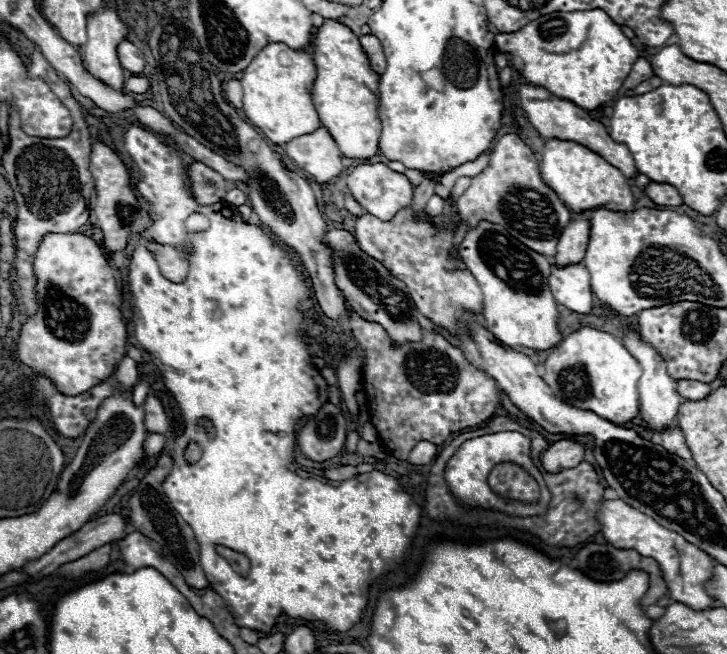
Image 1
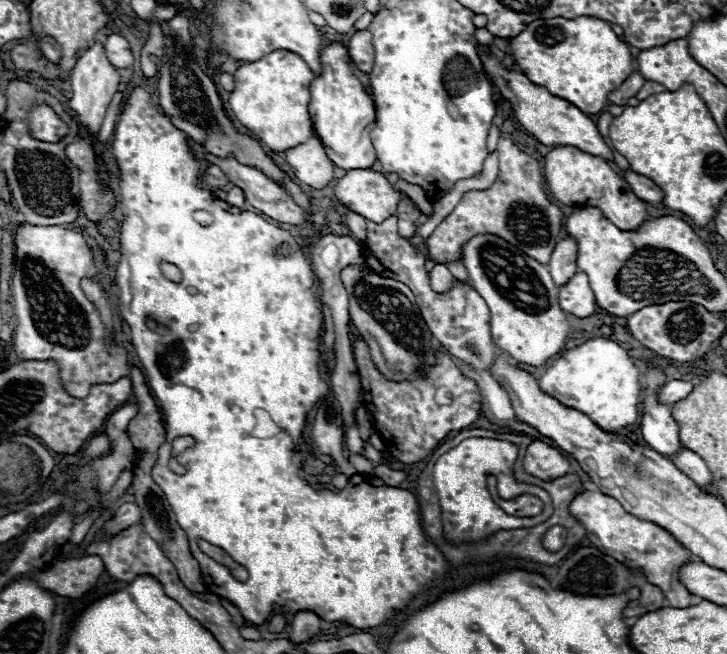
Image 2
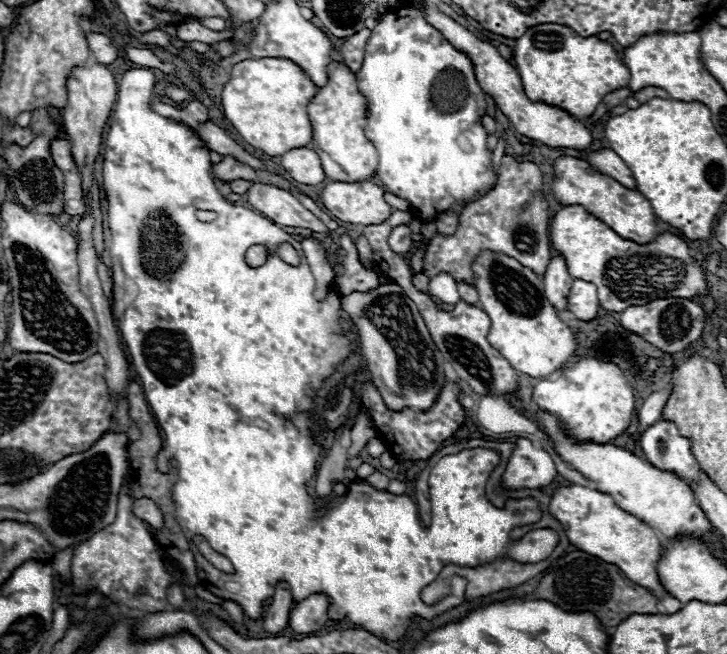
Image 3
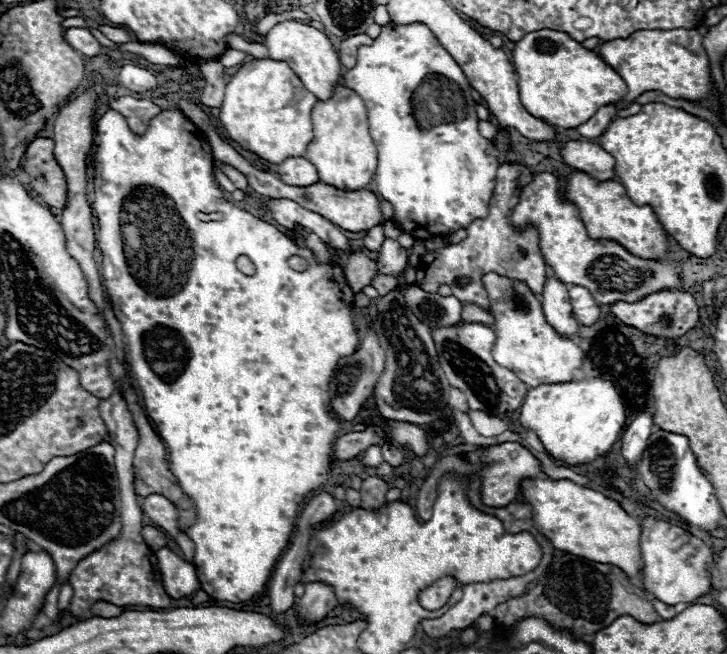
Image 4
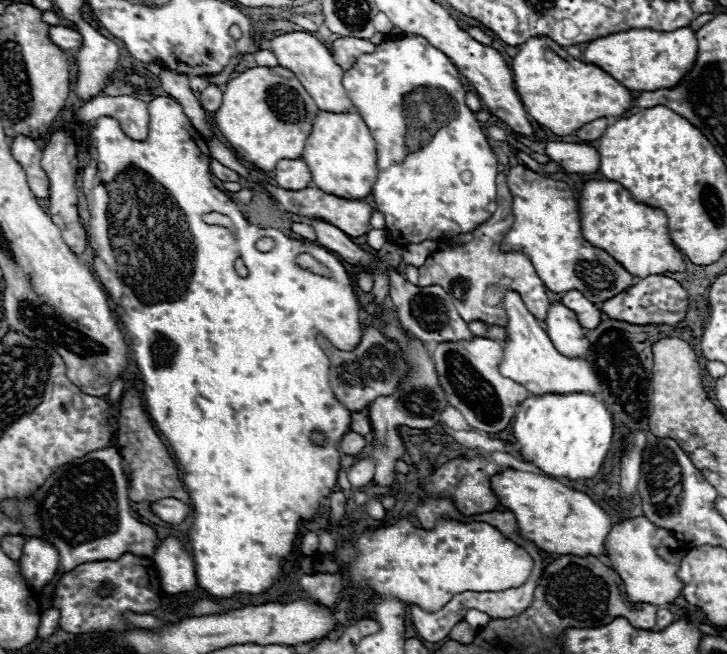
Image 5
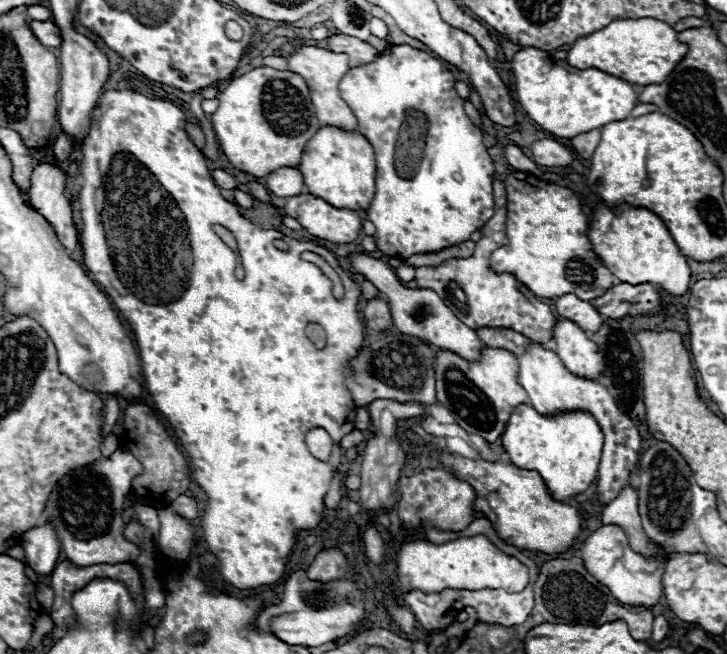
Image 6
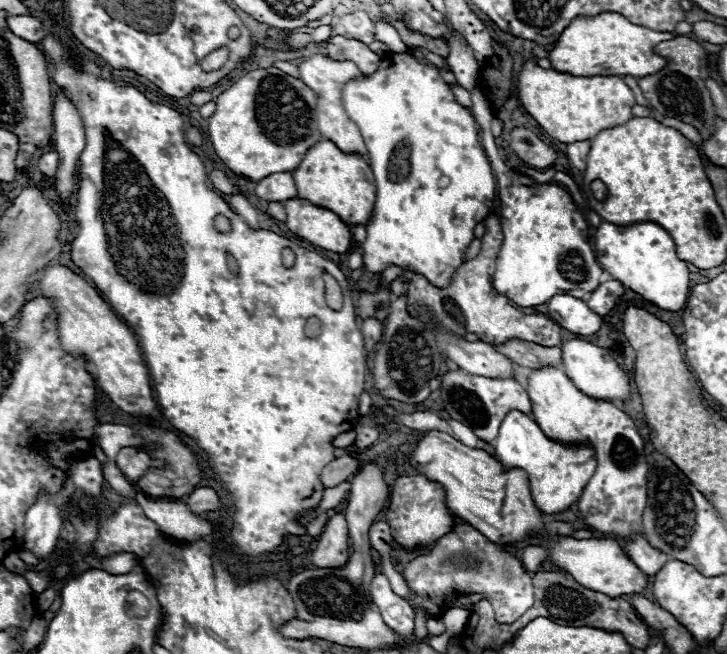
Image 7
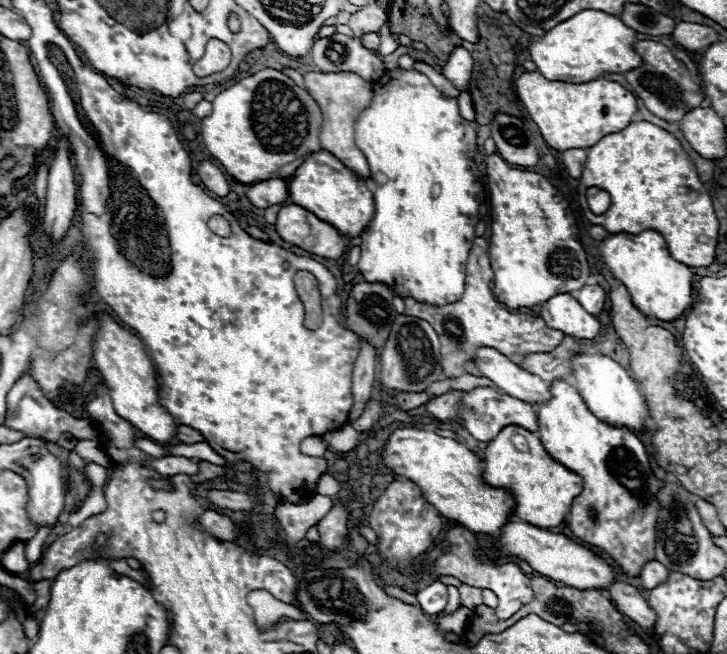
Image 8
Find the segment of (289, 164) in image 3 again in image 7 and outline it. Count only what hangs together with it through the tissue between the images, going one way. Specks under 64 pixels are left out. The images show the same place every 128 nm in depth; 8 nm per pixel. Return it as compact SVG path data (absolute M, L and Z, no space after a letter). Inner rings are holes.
M278 172L256 184L256 196L266 202L284 202L296 198L296 184L290 172Z

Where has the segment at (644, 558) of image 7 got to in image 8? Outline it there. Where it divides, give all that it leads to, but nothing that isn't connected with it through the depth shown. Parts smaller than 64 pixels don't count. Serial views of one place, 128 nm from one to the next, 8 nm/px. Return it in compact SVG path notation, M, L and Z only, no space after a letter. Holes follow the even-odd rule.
M652 560L642 568L640 578L642 578L642 586L646 590L652 590L652 588L656 588L668 580L668 570L658 560Z

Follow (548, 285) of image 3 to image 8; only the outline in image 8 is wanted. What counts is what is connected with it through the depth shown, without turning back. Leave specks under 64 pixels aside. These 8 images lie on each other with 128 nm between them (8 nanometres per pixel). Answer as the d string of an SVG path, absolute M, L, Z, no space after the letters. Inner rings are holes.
M580 354L572 360L574 366L574 386L580 396L588 404L588 410L602 422L614 428L628 428L632 434L640 434L646 430L648 420L648 404L638 390L636 382L628 376L628 372L608 356L588 356Z

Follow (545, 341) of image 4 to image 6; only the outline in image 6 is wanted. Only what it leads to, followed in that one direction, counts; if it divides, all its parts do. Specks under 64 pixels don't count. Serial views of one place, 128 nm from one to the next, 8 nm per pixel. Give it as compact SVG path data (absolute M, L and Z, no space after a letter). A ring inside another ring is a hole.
M534 342L526 350L526 354L520 358L520 384L526 388L530 396L532 408L540 412L542 416L554 416L560 412L590 412L600 430L604 432L604 448L602 448L602 458L598 466L598 478L596 478L596 494L600 500L600 506L606 508L622 488L632 486L632 472L636 470L640 462L640 448L642 448L642 438L638 434L638 428L622 412L622 408L616 404L616 400L608 394L608 390L592 380L578 378L566 370L562 360L556 356L556 352L550 352L542 348L542 344Z

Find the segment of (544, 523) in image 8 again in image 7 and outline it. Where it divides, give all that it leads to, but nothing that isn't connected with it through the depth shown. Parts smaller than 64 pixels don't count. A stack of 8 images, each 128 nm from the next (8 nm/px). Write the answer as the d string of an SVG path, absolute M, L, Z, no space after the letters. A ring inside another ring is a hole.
M516 410L504 418L498 436L492 444L494 444L494 458L502 464L506 472L518 468L528 474L532 500L542 514L560 514L566 508L570 508L570 504L574 504L584 492L596 468L592 448L562 446L558 442L552 442L544 436L540 426L530 416Z

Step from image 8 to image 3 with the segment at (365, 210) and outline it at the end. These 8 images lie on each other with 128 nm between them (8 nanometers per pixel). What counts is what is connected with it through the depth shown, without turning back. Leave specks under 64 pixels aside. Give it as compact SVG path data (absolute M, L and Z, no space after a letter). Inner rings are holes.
M332 62L328 66L328 84L316 92L308 104L308 116L314 130L314 144L322 148L334 162L322 162L324 174L334 182L360 182L374 176L378 166L378 152L364 136L366 126L366 100L356 88L356 76L346 64Z

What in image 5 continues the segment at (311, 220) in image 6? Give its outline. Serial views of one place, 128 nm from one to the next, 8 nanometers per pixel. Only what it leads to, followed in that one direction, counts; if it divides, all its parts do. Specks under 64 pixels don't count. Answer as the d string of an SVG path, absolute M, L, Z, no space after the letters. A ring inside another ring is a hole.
M260 182L262 188L270 190L272 196L276 198L276 202L286 210L286 212L292 212L296 216L306 216L306 218L316 218L316 220L324 220L336 228L340 228L346 236L350 238L358 238L358 236L364 236L370 228L370 216L372 216L372 208L364 202L364 200L344 200L344 198L338 198L338 196L332 196L332 194L326 194L318 188L304 188L304 190L284 190L284 188L278 188L278 186L264 186Z

